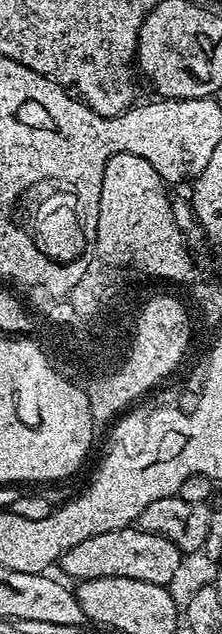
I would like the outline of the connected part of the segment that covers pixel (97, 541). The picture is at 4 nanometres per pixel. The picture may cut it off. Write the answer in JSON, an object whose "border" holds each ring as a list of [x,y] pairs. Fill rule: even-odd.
{"border":[[[138,528],[117,532],[105,532],[105,536],[93,536],[65,552],[58,560],[58,569],[63,569],[76,583],[98,578],[136,578],[149,584],[168,587],[173,580],[181,559],[181,552],[169,540],[156,534],[146,534]]]}

